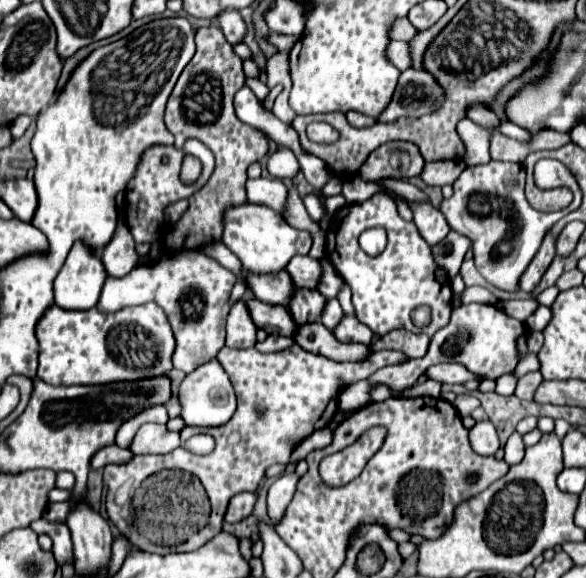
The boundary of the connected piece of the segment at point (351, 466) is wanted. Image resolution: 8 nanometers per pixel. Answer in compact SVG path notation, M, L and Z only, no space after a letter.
M384 427L371 428L352 446L332 456L326 456L320 462L320 476L324 484L330 488L336 488L336 486L346 486L350 480L354 480L362 472L370 456L381 448L386 434Z

